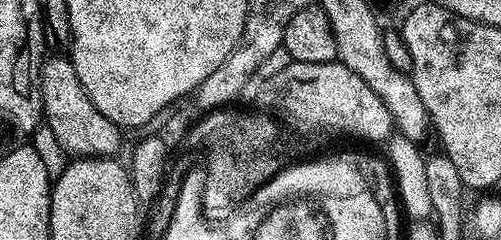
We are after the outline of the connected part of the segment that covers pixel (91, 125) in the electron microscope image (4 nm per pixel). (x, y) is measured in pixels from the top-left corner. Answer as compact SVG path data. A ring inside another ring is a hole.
M52 53L40 65L40 100L44 106L43 122L54 129L58 145L72 157L105 156L112 157L120 147L121 128L107 119L90 101L71 58L64 53Z

